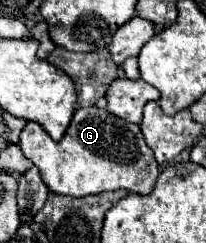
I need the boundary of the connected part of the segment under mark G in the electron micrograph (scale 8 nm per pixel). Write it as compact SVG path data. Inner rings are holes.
M97 106L77 108L59 142L53 142L37 122L27 122L19 136L19 148L39 168L51 192L73 198L119 188L145 196L153 190L153 182L159 176L159 164L153 150L145 144L141 128Z

